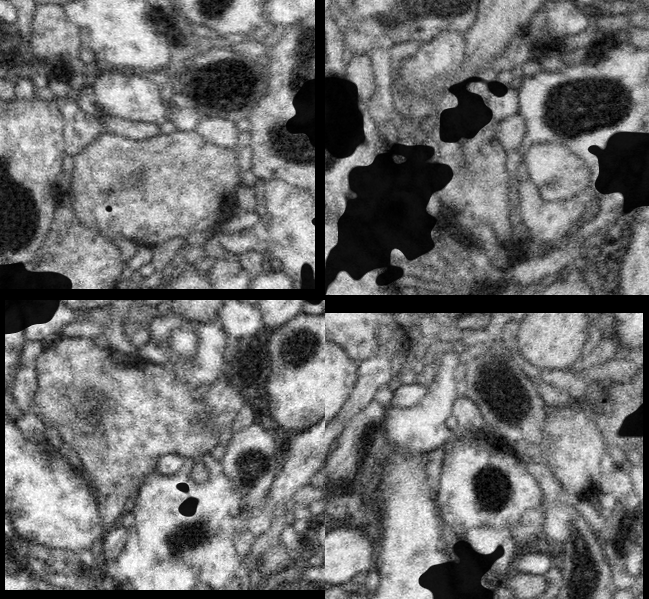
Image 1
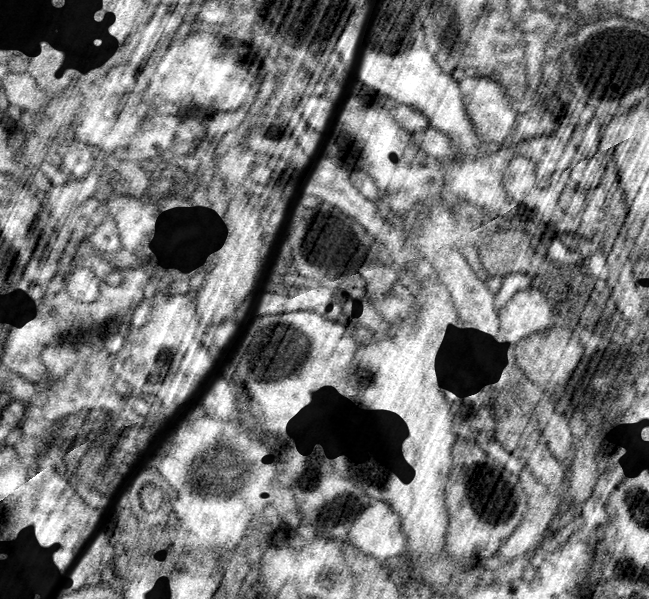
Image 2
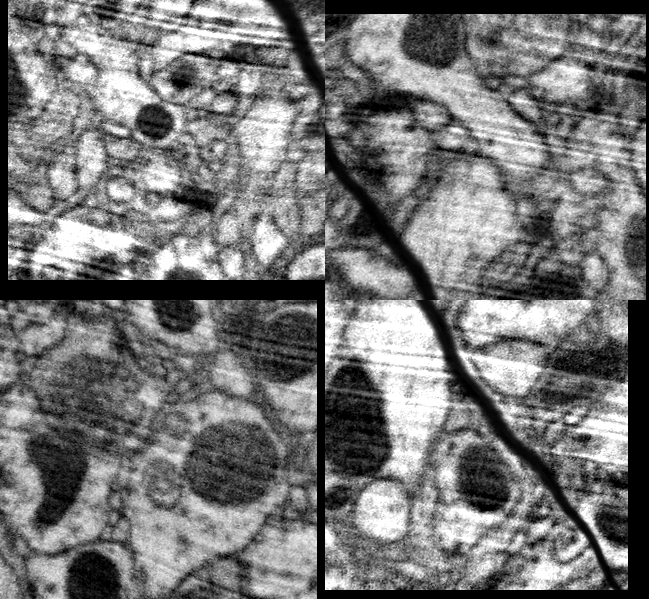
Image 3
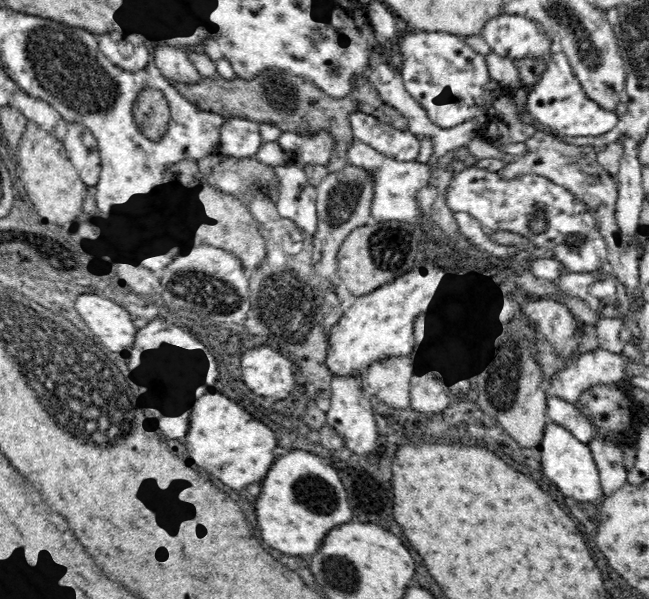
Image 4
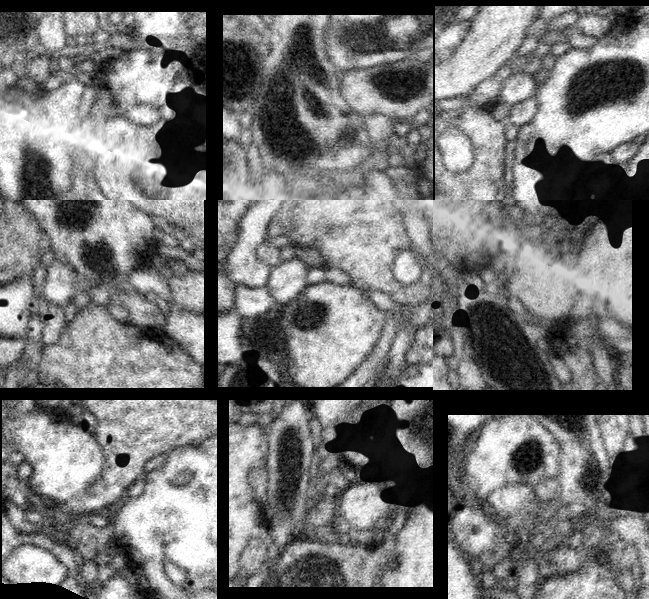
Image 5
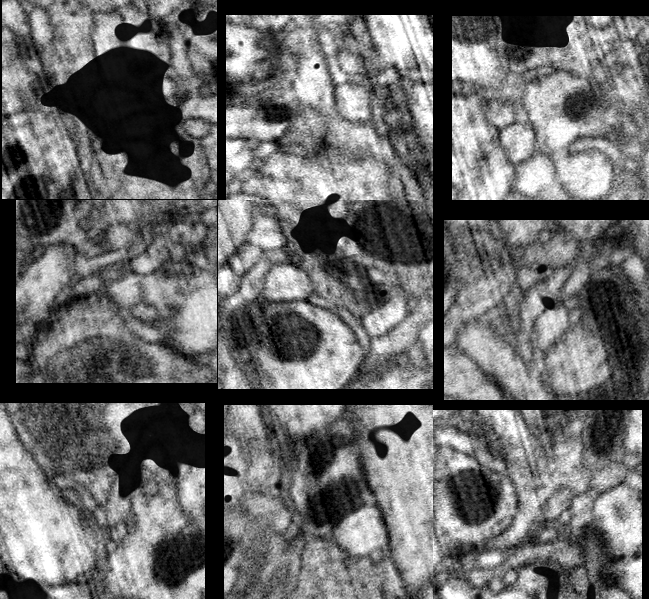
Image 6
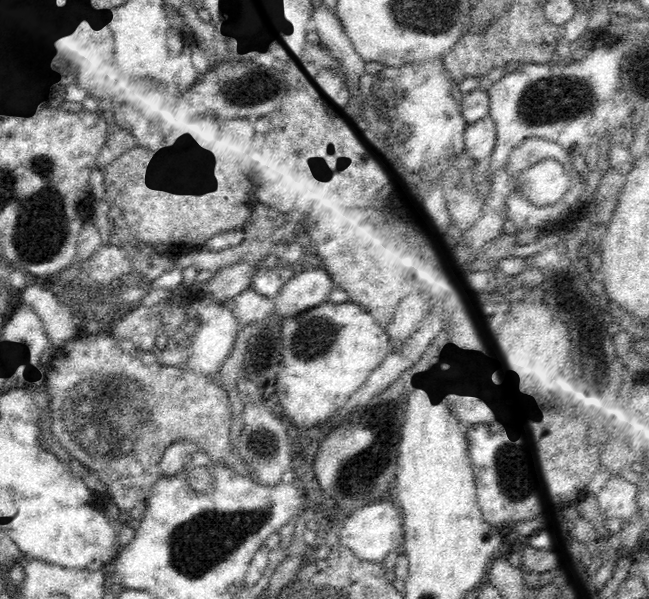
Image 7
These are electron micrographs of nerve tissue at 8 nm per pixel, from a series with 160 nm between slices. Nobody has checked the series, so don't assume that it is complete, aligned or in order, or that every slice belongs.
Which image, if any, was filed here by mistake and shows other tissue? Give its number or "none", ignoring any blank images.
4

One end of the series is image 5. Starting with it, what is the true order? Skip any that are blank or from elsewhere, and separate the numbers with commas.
5, 1, 7, 6, 2, 3

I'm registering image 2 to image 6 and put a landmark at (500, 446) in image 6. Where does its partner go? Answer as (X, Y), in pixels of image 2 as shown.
(510, 432)

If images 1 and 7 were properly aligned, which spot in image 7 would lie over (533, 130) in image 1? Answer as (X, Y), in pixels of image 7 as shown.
(511, 132)

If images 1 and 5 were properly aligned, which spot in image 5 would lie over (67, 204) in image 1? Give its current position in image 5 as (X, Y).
(93, 182)

